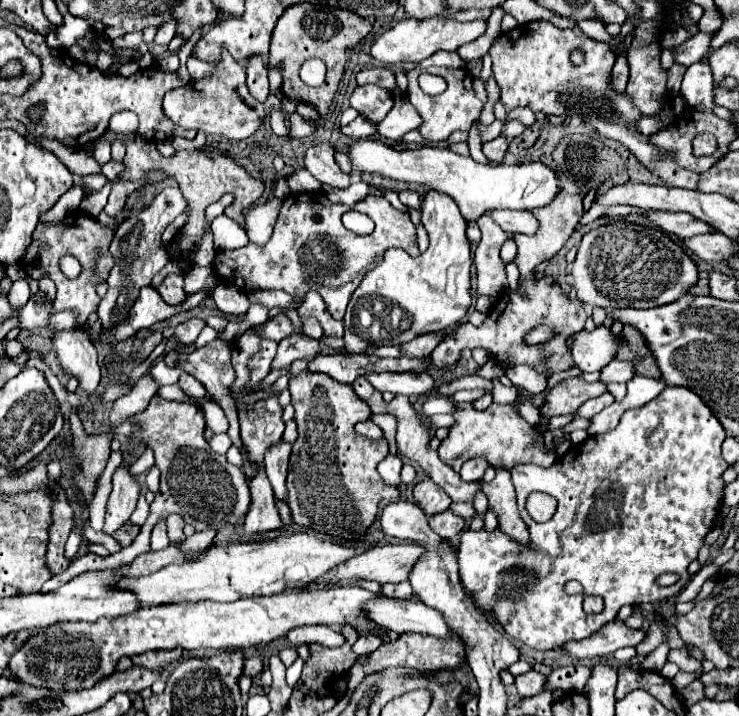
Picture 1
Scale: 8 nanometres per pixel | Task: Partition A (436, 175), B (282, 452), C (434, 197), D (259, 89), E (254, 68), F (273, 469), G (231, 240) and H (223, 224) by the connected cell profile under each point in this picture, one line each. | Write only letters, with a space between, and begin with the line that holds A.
A
B F
C
D E
G H

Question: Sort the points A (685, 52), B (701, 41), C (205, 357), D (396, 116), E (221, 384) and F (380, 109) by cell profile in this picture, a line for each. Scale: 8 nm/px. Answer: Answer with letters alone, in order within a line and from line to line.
A B
C E
D
F

